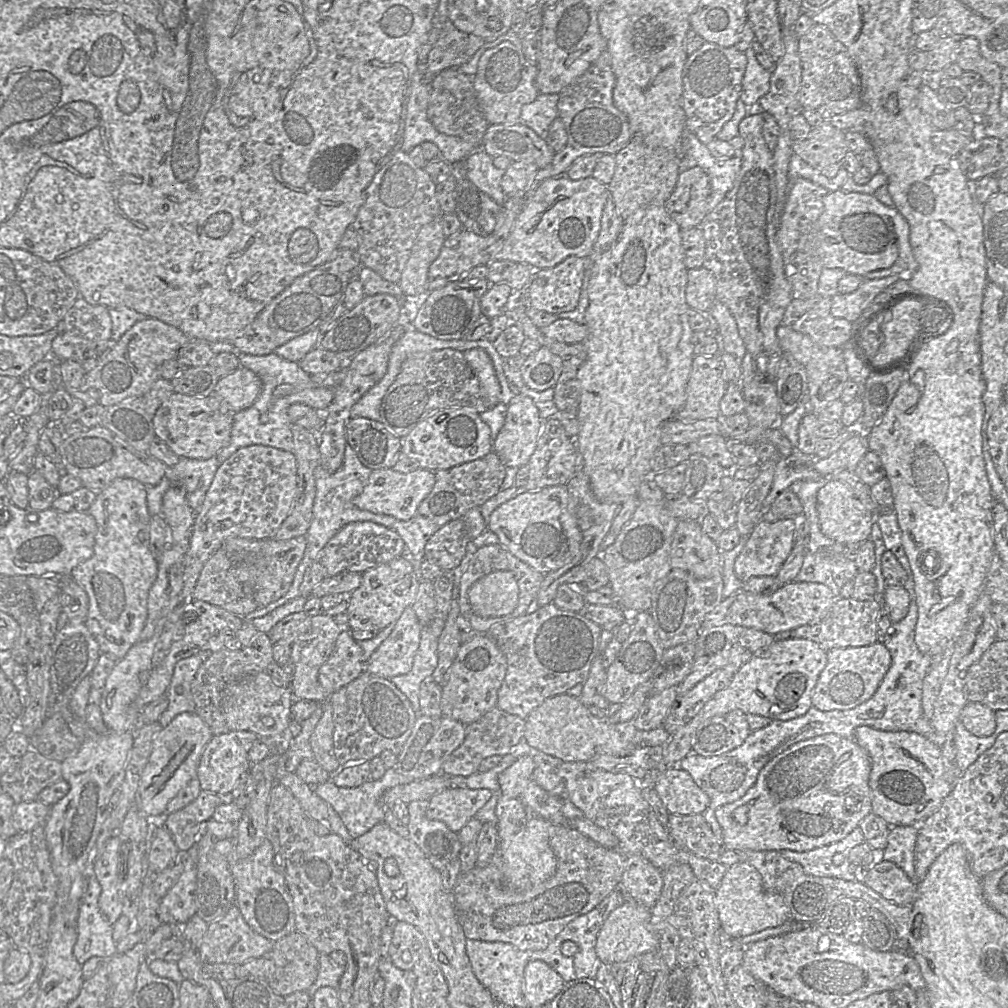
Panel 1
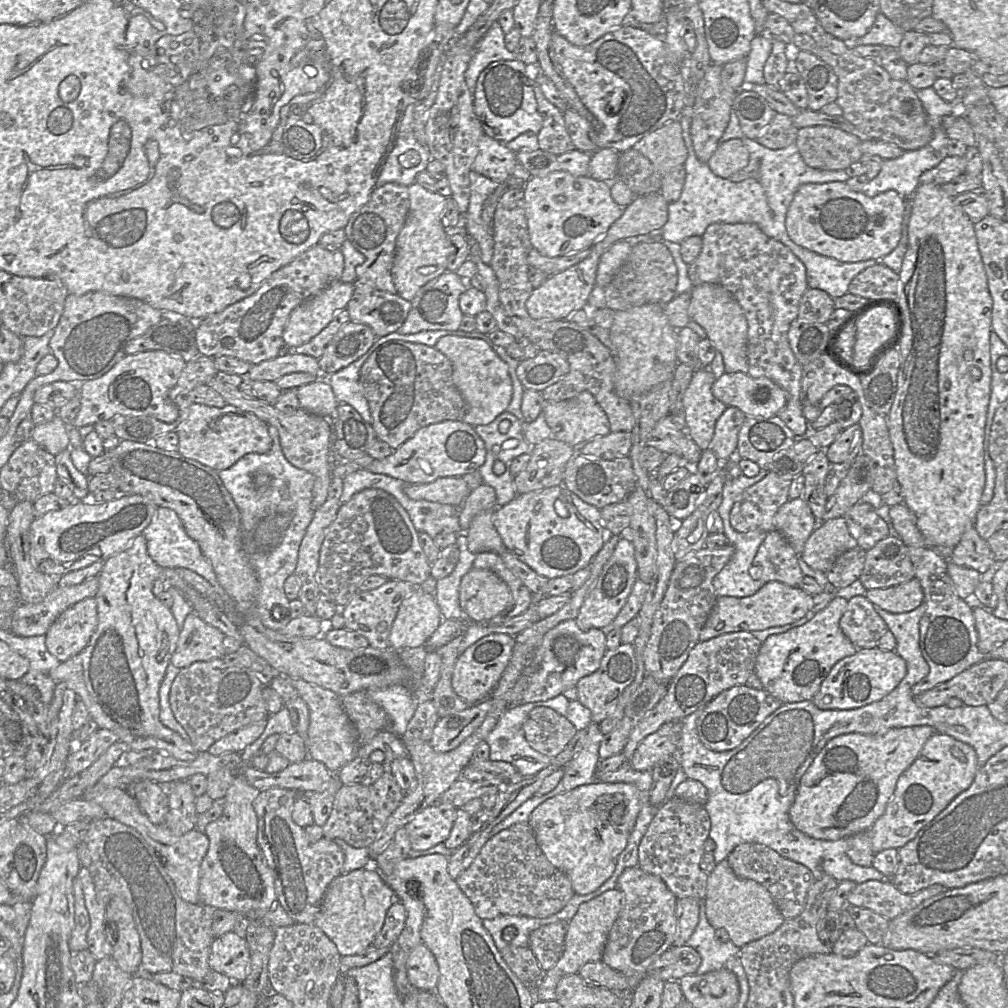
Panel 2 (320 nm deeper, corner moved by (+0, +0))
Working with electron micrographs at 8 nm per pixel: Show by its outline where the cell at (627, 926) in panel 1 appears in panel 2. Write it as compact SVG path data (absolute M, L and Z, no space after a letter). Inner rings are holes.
M611 889L600 896L582 903L574 917L568 923L563 953L556 965L543 974L534 995L537 1001L556 1000L556 987L558 982L567 975L578 974L587 963L602 960L602 953L607 937L623 906L623 893Z

